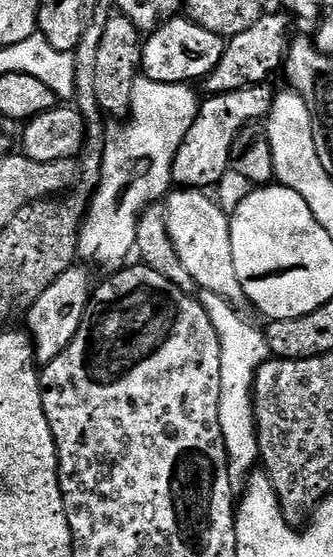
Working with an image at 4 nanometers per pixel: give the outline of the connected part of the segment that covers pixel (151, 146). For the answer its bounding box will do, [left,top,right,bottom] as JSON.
[76,75,198,274]

